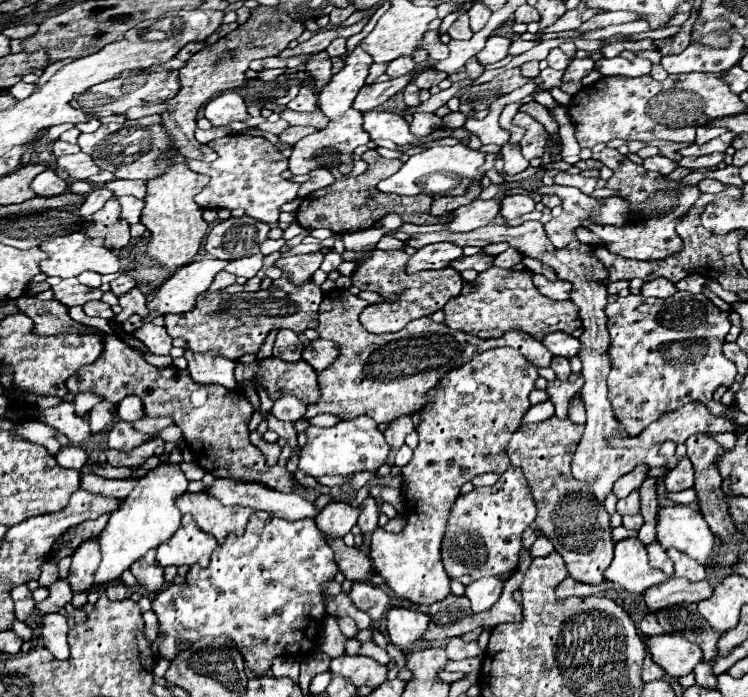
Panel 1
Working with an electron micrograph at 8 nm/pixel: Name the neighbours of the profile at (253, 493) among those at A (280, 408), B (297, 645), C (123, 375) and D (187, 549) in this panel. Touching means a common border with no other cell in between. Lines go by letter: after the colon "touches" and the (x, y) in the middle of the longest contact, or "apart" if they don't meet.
A: apart
B: touches (281, 516)
C: touches (256, 482)
D: apart

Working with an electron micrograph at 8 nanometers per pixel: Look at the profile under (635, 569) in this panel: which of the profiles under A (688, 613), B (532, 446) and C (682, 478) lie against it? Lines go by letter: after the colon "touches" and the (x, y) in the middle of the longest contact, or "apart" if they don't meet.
A: apart
B: touches (610, 561)
C: apart

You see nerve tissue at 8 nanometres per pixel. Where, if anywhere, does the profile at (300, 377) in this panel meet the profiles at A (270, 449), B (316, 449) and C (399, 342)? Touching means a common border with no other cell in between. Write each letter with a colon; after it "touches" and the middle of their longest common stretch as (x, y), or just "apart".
A: apart
B: apart
C: touches (320, 391)

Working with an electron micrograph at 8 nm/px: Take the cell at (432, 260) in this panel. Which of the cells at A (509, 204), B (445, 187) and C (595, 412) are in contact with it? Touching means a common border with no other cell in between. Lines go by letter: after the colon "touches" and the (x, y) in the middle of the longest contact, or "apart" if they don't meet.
A: apart
B: apart
C: touches (441, 241)

